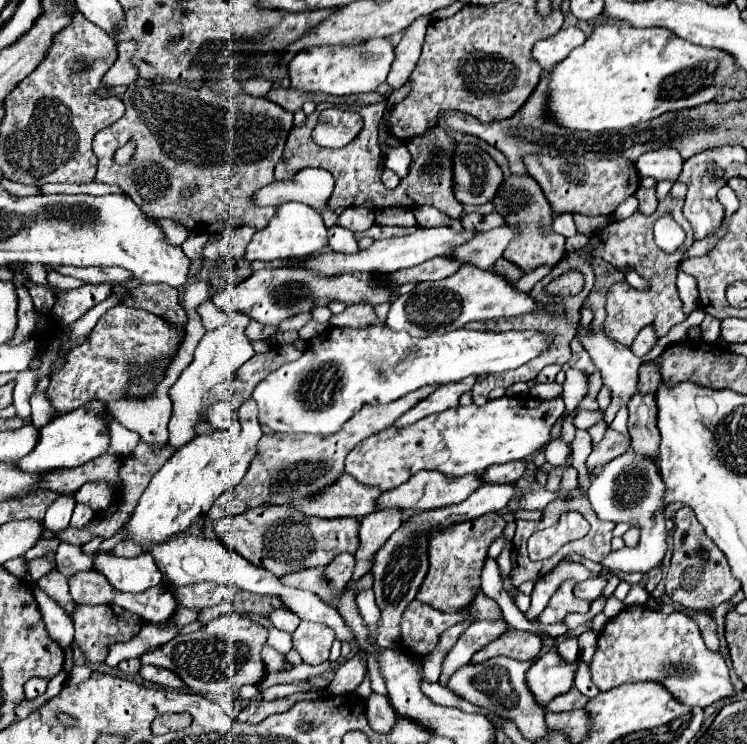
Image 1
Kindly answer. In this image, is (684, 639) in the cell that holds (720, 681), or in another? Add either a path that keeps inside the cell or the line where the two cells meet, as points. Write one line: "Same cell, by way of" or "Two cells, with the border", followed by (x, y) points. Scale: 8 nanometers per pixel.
Same cell, by way of (714, 681), (701, 656)

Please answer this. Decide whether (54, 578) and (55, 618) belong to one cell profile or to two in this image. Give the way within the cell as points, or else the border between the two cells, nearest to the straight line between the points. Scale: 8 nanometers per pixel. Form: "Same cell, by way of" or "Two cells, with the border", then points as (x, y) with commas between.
Two cells, with the border (37, 587), (40, 587), (54, 598), (64, 609), (64, 612), (71, 617)

